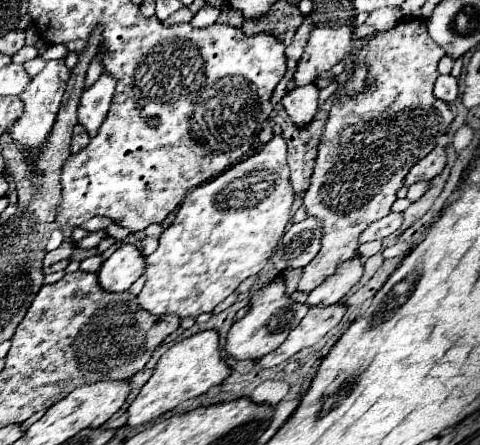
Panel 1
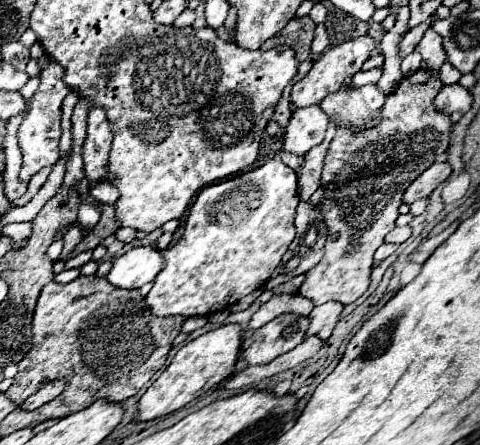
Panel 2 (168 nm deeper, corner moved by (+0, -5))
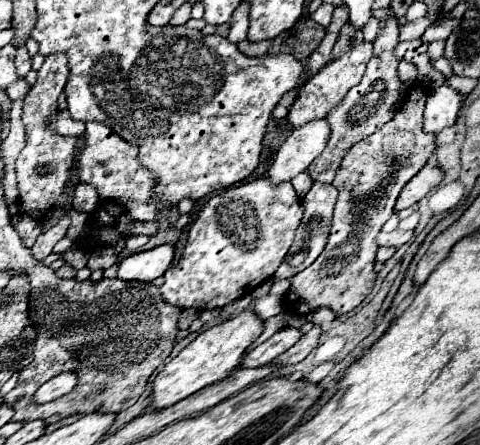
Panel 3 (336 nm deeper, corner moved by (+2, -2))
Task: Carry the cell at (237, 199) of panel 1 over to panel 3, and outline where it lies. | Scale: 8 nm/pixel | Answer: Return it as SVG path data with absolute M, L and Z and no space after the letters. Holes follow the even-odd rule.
M259 178L211 196L189 230L179 264L165 272L161 296L179 308L207 310L251 294L283 262L301 218L303 206L291 182L273 186L269 178Z

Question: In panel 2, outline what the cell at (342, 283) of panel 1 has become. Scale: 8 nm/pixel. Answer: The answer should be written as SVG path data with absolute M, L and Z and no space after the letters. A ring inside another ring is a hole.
M323 303L313 307L309 319L311 325L307 329L307 335L319 335L323 341L329 339L335 323L339 321L339 313L341 313L343 305L341 303Z

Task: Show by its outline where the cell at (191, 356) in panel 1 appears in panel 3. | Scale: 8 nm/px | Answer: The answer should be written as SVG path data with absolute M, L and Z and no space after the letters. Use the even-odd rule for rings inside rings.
M245 308L237 316L225 320L213 328L203 330L189 346L185 346L157 374L157 378L153 382L151 408L155 408L155 410L167 408L205 386L221 382L227 374L231 374L241 364L243 352L259 338L261 332L263 332L263 320L257 316L257 312L253 312L253 308Z

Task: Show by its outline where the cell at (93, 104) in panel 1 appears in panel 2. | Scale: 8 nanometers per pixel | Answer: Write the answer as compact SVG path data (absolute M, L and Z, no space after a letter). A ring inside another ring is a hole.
M91 107L87 115L87 139L83 147L83 169L91 183L105 179L107 157L111 149L111 123L101 107Z

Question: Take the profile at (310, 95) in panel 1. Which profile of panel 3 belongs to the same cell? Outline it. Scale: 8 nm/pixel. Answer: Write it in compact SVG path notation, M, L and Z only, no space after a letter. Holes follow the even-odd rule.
M313 120L311 124L295 128L279 148L275 162L267 172L271 184L291 182L297 174L305 172L309 164L323 152L327 136L327 120Z

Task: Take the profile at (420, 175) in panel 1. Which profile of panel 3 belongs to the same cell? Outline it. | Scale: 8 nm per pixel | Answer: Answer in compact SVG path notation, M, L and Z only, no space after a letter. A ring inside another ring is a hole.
M425 166L421 168L413 178L407 188L399 194L399 200L395 204L395 210L405 210L409 206L415 206L423 196L427 196L439 182L443 180L443 172L437 166Z

